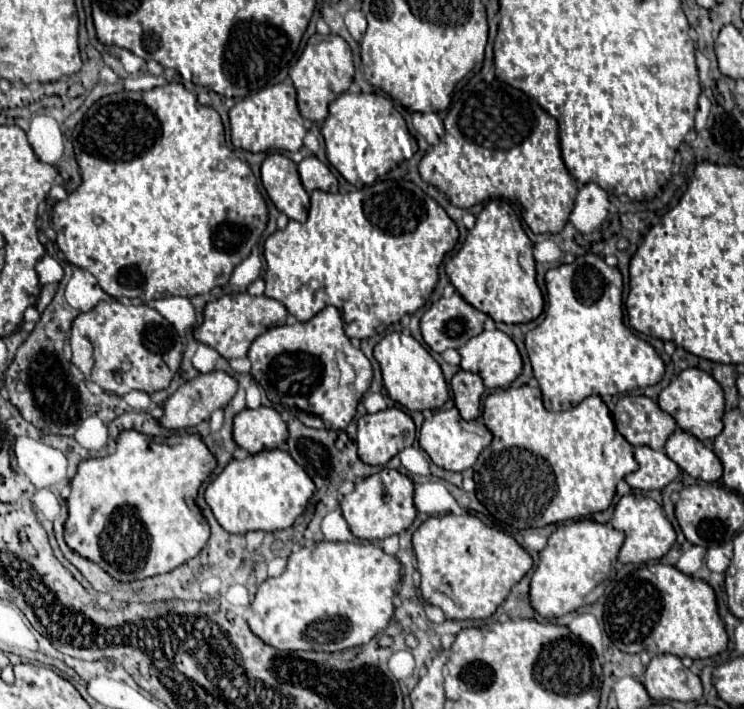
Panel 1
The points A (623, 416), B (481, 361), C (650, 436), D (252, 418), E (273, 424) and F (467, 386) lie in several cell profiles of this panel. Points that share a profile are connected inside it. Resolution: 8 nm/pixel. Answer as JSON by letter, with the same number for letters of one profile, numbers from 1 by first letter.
{"A":1,"B":2,"C":1,"D":3,"E":3,"F":4}

